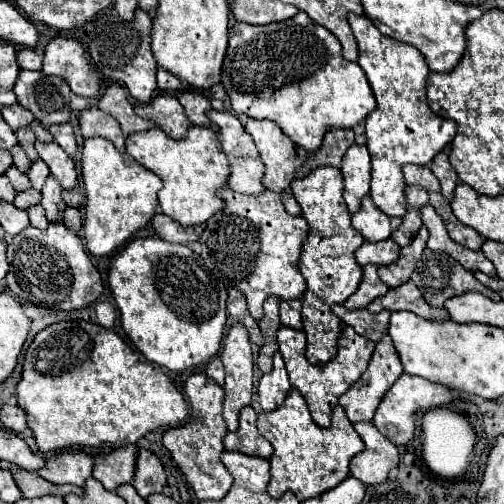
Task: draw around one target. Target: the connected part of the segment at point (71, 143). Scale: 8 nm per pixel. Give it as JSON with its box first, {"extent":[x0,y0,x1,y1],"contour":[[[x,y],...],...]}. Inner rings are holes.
{"extent":[50,123,78,157],"contour":[[[62,123],[62,125],[52,125],[50,127],[50,133],[54,135],[54,141],[70,155],[74,157],[76,151],[78,151],[78,145],[76,145],[76,137],[74,137],[74,129],[70,123]]]}

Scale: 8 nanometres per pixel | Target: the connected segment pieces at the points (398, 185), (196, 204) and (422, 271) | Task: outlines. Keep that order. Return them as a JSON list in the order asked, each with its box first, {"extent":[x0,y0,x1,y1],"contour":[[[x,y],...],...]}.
[{"extent":[348,15,456,217],"contour":[[[348,15],[350,27],[358,41],[358,65],[364,69],[370,87],[376,97],[376,111],[366,117],[366,137],[368,151],[372,157],[372,183],[370,197],[378,209],[392,217],[404,217],[406,197],[404,197],[404,177],[402,167],[406,163],[428,165],[444,145],[448,145],[456,135],[456,123],[432,113],[426,99],[426,85],[430,69],[424,55],[406,43],[384,37],[374,23],[364,15]]]},{"extent":[126,127,230,225],"contour":[[[190,127],[182,141],[170,139],[162,129],[150,129],[144,133],[134,133],[126,139],[126,149],[130,143],[130,155],[146,169],[154,171],[164,187],[158,193],[160,209],[164,215],[172,217],[180,225],[200,225],[206,223],[214,213],[224,207],[224,201],[216,195],[218,189],[228,185],[230,163],[226,153],[216,141],[216,133],[208,127]]]},{"extent":[412,249,502,307],"contour":[[[426,249],[422,259],[416,263],[416,269],[412,273],[412,281],[422,291],[424,299],[432,307],[442,307],[446,299],[464,295],[470,291],[482,293],[490,297],[492,301],[500,301],[502,297],[494,293],[492,289],[484,287],[472,271],[466,271],[458,261],[454,261],[450,255],[436,253]]]}]

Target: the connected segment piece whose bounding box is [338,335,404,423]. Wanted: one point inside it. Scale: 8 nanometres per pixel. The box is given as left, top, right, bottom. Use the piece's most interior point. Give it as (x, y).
(360, 401)

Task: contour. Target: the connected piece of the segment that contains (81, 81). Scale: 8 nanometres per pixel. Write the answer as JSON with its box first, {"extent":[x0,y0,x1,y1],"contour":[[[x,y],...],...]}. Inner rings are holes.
{"extent":[42,39,104,99],"contour":[[[52,39],[44,53],[42,71],[46,75],[58,75],[66,79],[70,89],[86,99],[98,97],[104,85],[98,71],[88,63],[82,43],[76,39]]]}

